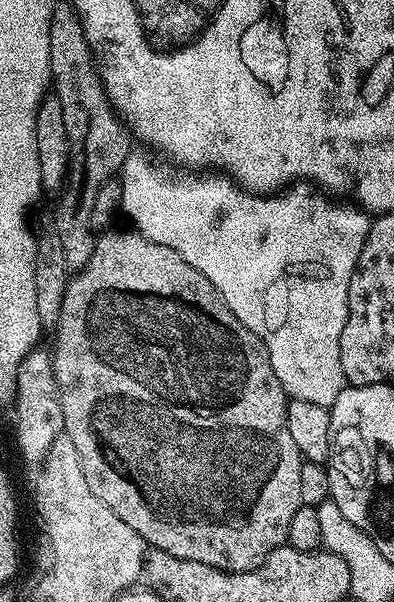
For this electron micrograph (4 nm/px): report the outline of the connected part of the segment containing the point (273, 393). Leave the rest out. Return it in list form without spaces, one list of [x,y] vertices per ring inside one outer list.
[[[108,230],[96,238],[93,257],[89,257],[86,265],[68,278],[65,301],[61,301],[59,320],[53,325],[53,331],[55,331],[55,347],[53,346],[55,380],[59,386],[59,400],[61,401],[65,437],[69,441],[73,441],[73,449],[77,449],[79,464],[85,473],[85,481],[89,481],[89,489],[93,493],[93,497],[97,497],[105,506],[113,509],[113,513],[117,513],[117,517],[121,517],[121,521],[125,521],[125,525],[129,525],[129,529],[133,529],[140,535],[148,548],[173,553],[173,557],[181,557],[185,561],[201,561],[201,565],[216,567],[218,571],[252,571],[257,569],[267,560],[269,553],[273,553],[273,549],[286,544],[289,524],[293,521],[293,513],[297,513],[297,509],[301,506],[301,465],[304,458],[300,455],[297,444],[293,442],[293,437],[289,433],[289,425],[285,425],[289,396],[285,393],[281,381],[277,381],[277,373],[273,373],[273,365],[269,361],[269,353],[265,349],[265,345],[252,331],[245,329],[245,325],[241,325],[241,321],[237,321],[237,317],[233,317],[229,305],[225,305],[225,301],[219,296],[217,289],[196,267],[189,265],[189,261],[185,261],[185,257],[181,257],[181,253],[173,253],[173,249],[169,249],[165,245],[150,243],[137,230],[115,230]]]

